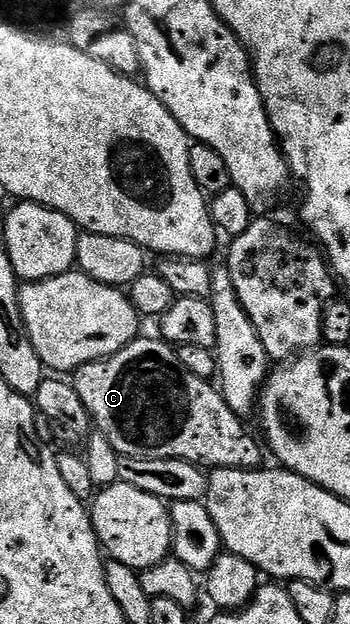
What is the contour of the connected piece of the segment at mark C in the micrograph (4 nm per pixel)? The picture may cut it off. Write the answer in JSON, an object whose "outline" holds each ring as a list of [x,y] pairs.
{"outline":[[[145,335],[137,336],[136,340],[131,341],[129,345],[126,347],[122,347],[122,351],[118,351],[114,355],[110,355],[109,357],[101,357],[98,361],[91,361],[90,363],[86,363],[82,367],[78,367],[74,371],[74,376],[71,378],[72,386],[78,391],[78,395],[82,399],[82,403],[86,407],[86,411],[92,417],[92,424],[95,428],[100,432],[102,436],[106,439],[110,439],[110,445],[114,447],[114,451],[119,454],[120,457],[145,457],[146,459],[178,459],[179,461],[189,461],[192,465],[198,465],[203,467],[205,470],[211,471],[213,469],[258,469],[261,468],[265,464],[264,461],[264,453],[265,450],[262,448],[261,442],[258,440],[256,442],[256,437],[251,433],[250,430],[247,429],[245,418],[239,417],[234,411],[230,411],[230,407],[226,403],[226,399],[220,393],[219,388],[212,381],[203,381],[202,379],[198,379],[198,375],[194,375],[194,371],[186,371],[186,367],[182,363],[182,359],[178,359],[178,355],[176,354],[176,349],[173,346],[169,345],[167,341],[163,339],[157,339],[155,336],[152,337],[144,337]]]}

